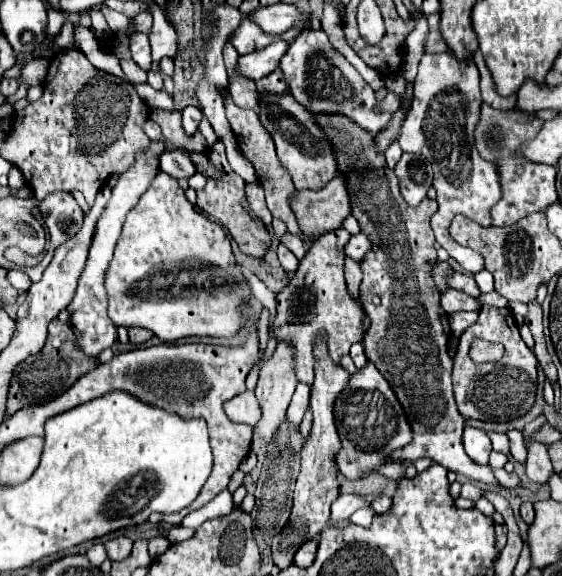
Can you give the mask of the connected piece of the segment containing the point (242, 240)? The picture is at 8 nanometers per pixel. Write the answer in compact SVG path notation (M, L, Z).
M219 141L213 149L209 149L209 159L215 167L219 167L223 171L223 177L221 179L209 179L207 185L197 193L197 205L201 207L201 211L211 217L211 219L217 219L217 223L225 225L225 229L231 233L231 237L237 241L239 249L253 257L253 259L263 259L269 245L271 245L271 235L267 233L265 225L257 219L257 217L251 217L249 213L249 205L247 205L247 199L245 199L245 181L229 167L227 163L227 157L225 157L225 145Z

